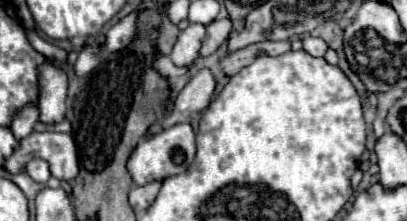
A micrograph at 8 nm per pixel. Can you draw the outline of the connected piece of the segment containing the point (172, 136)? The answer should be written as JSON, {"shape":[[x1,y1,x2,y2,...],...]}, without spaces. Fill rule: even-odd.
{"shape":[[179,123,161,133,153,135,151,139,143,139,131,153,127,161,127,169,133,177,135,185,147,185,151,181,161,181,171,175,183,173,195,159,195,133,189,123]]}

